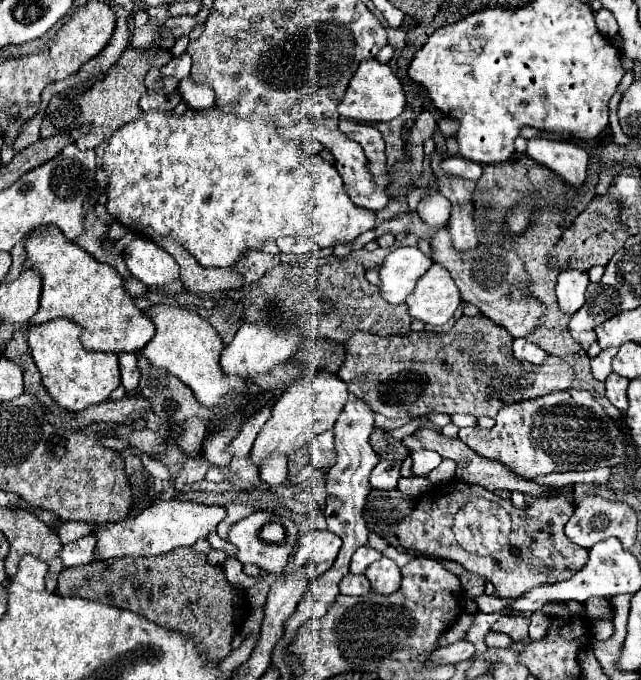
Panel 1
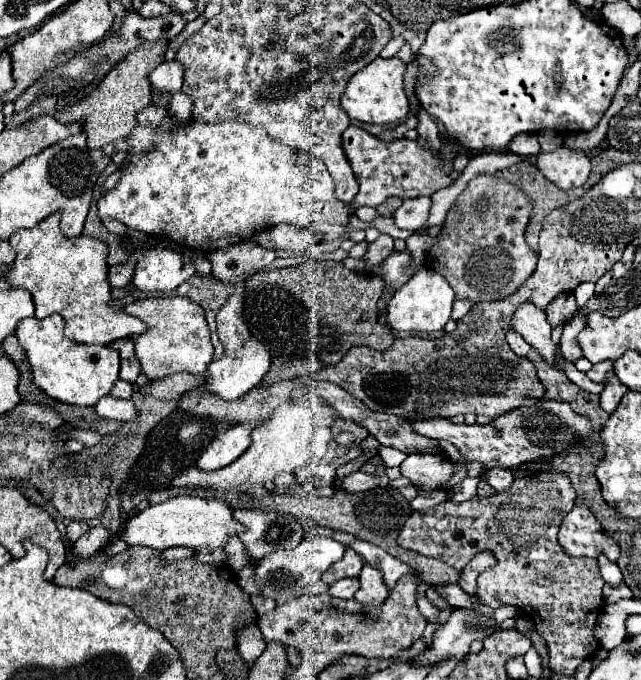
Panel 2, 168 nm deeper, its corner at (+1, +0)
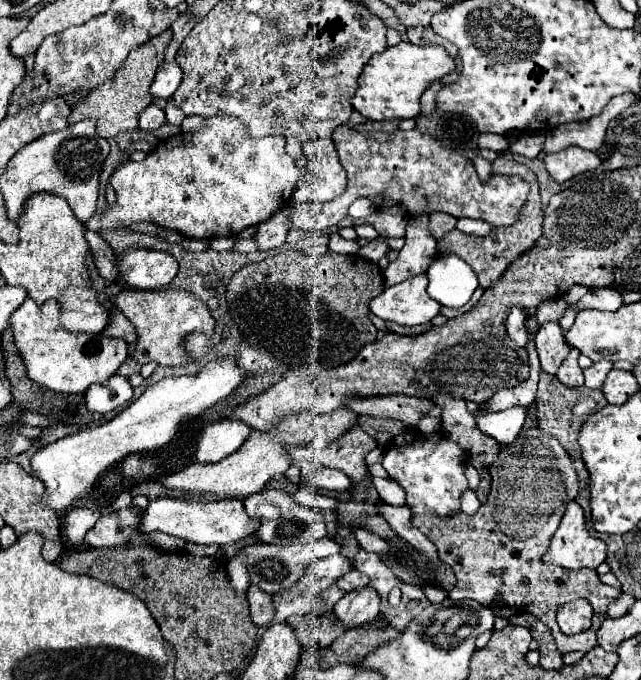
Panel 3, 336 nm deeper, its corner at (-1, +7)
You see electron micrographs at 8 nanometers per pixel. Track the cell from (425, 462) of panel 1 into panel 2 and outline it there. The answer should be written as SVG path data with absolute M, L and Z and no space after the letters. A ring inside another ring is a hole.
M409 454L401 466L401 476L409 478L417 492L429 496L437 488L445 488L455 474L455 464L445 454Z

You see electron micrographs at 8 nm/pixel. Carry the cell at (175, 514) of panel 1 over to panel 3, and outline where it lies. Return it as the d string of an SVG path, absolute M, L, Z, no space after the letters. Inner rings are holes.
M161 497L161 499L149 501L147 509L143 511L143 519L141 519L141 531L143 533L163 531L167 535L181 537L185 541L199 543L199 545L231 545L231 543L255 533L257 525L259 525L259 521L249 519L243 503L237 499L201 503L201 501Z

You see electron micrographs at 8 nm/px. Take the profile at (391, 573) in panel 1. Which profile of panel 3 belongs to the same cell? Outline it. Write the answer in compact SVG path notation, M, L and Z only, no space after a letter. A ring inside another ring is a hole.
M369 585L359 591L345 593L345 597L335 603L333 611L343 625L355 627L373 621L379 615L379 605L381 605L379 593L373 589L373 585Z

